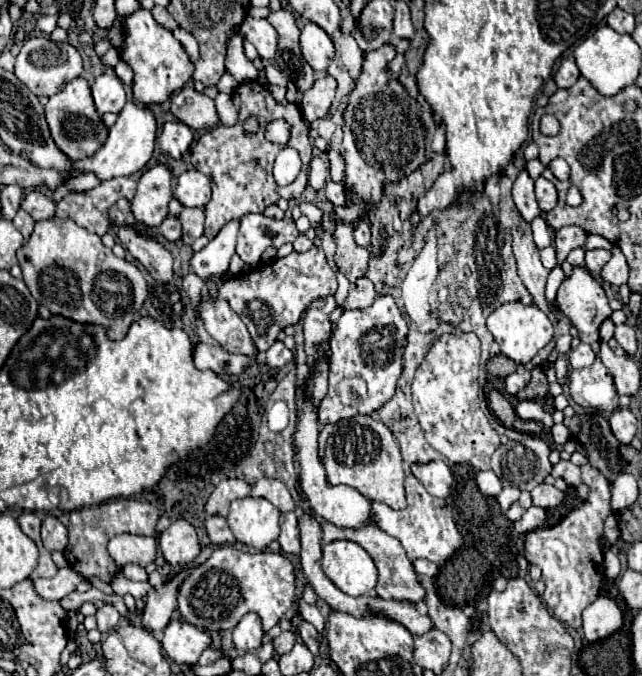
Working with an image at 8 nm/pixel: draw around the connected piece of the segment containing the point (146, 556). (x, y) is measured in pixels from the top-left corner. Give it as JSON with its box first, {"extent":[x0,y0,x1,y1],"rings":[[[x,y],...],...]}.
{"extent":[108,535,156,571],"rings":[[[116,535],[108,543],[108,553],[114,559],[118,571],[130,563],[146,567],[156,557],[156,539],[140,535]]]}

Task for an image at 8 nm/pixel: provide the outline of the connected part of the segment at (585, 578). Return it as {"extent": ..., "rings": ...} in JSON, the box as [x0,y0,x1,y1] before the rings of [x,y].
{"extent":[524,463,612,629],"rings":[[[590,463],[582,467],[582,481],[590,487],[588,499],[572,509],[558,525],[530,531],[524,539],[524,555],[528,563],[542,569],[542,581],[546,583],[542,599],[554,611],[556,619],[568,623],[574,629],[582,625],[582,609],[594,603],[600,593],[600,583],[604,577],[604,557],[600,551],[602,523],[612,513],[612,483]]]}

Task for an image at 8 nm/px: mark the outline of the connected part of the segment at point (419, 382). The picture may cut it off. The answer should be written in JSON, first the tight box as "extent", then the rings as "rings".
{"extent":[412,333,500,469],"rings":[[[474,333],[442,335],[414,375],[412,403],[426,441],[448,463],[470,463],[474,469],[490,469],[490,457],[500,447],[500,437],[480,411],[479,362],[480,341]]]}

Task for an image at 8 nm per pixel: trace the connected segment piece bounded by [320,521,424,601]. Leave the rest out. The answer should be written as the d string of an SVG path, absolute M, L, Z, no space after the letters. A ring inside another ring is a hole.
M320 521L322 527L322 545L328 545L336 539L350 539L358 545L362 545L368 555L374 559L376 569L378 569L378 583L376 583L376 591L382 599L404 599L404 601L420 601L424 595L424 589L420 587L414 567L406 557L406 551L402 549L400 541L396 537L390 537L388 533L384 533L382 529L378 529L374 523L366 523L358 529L346 529L346 527L336 527L328 521Z

